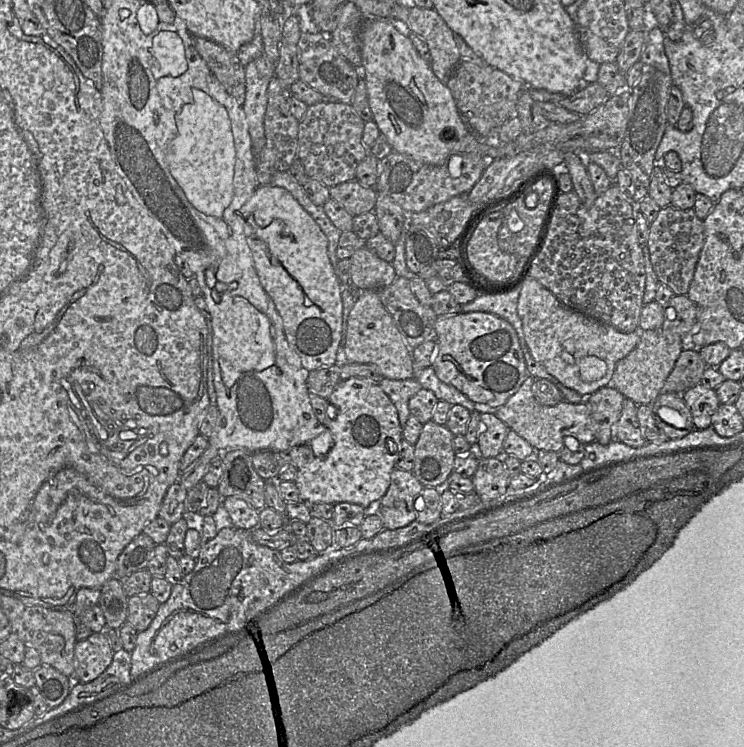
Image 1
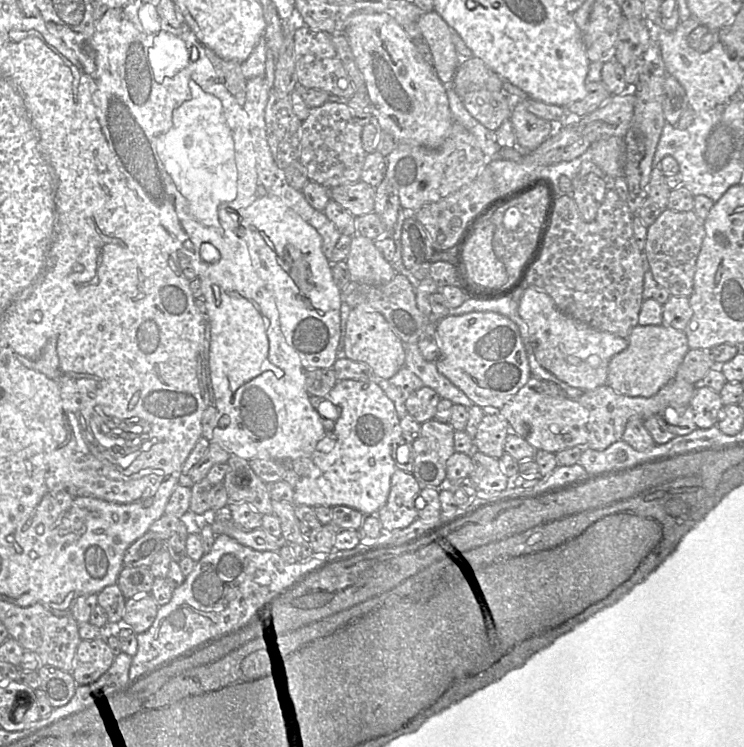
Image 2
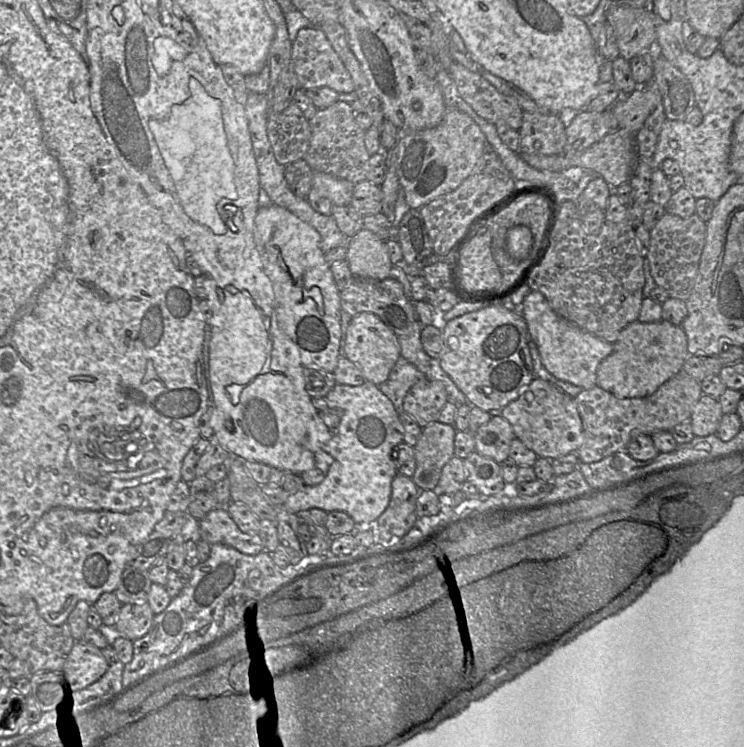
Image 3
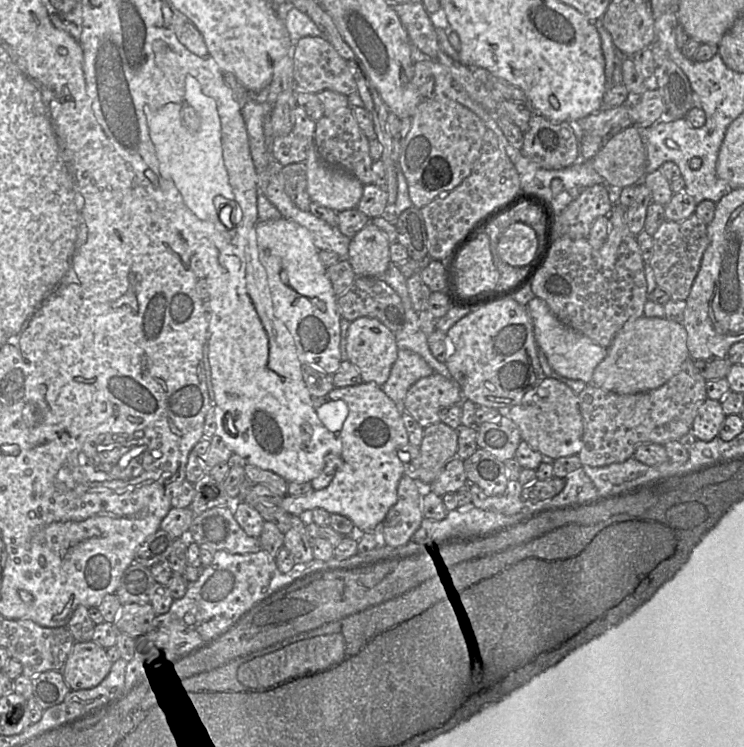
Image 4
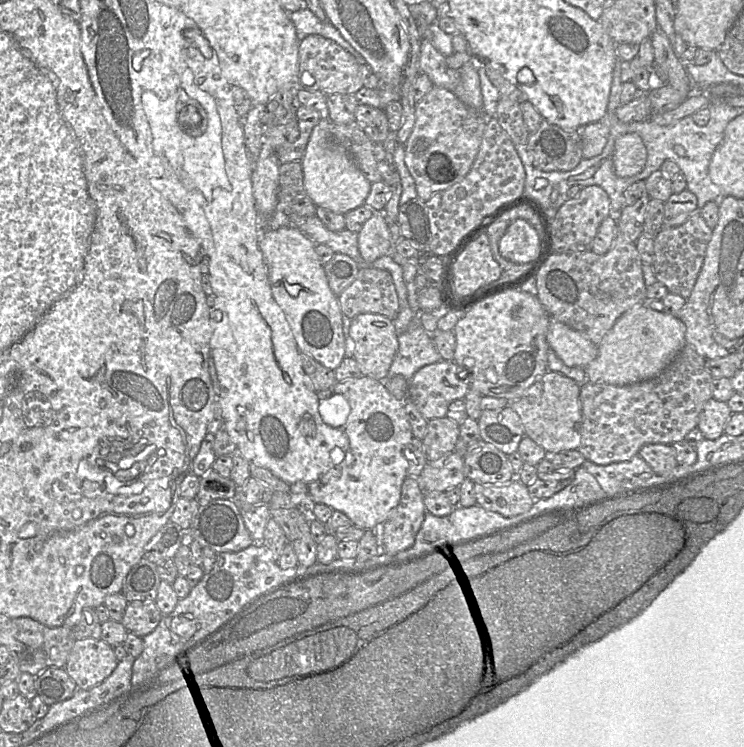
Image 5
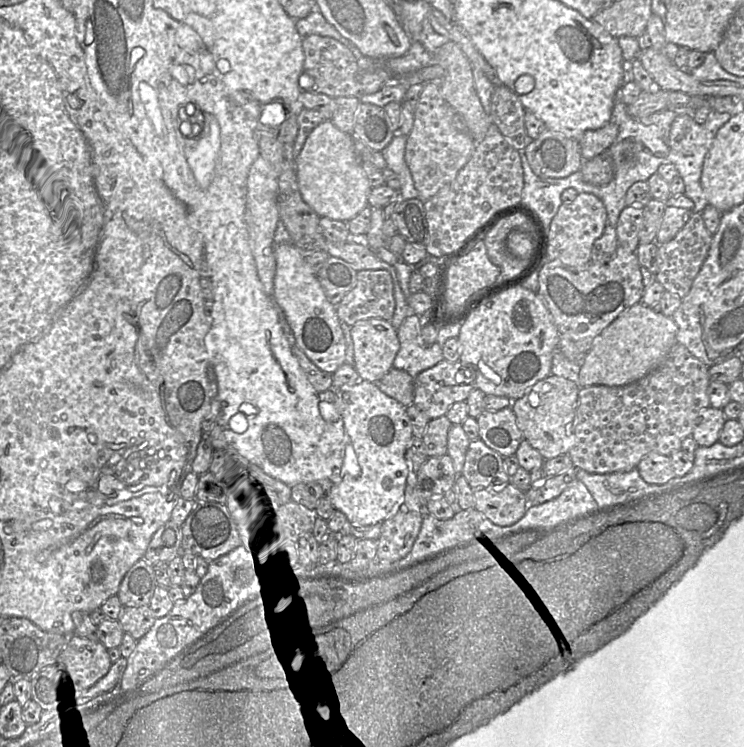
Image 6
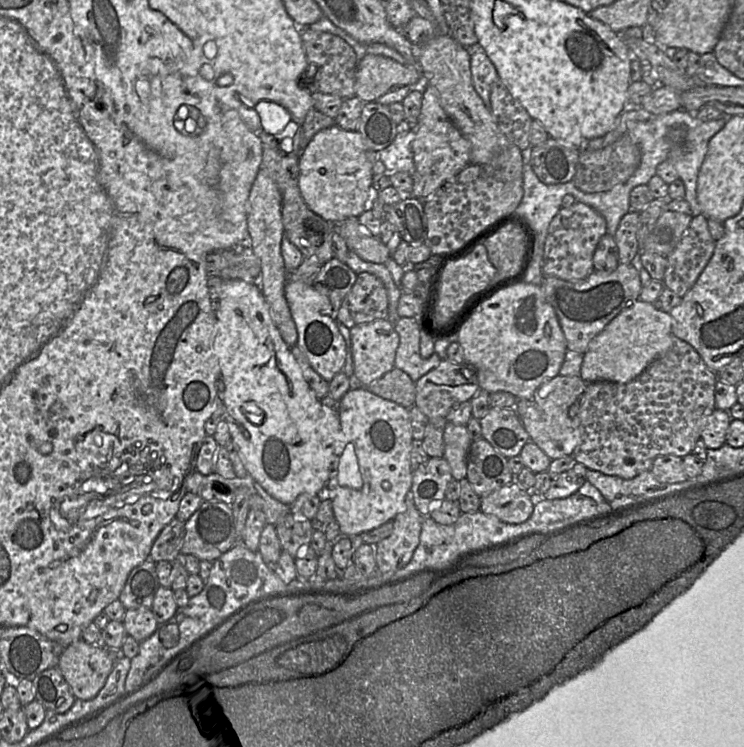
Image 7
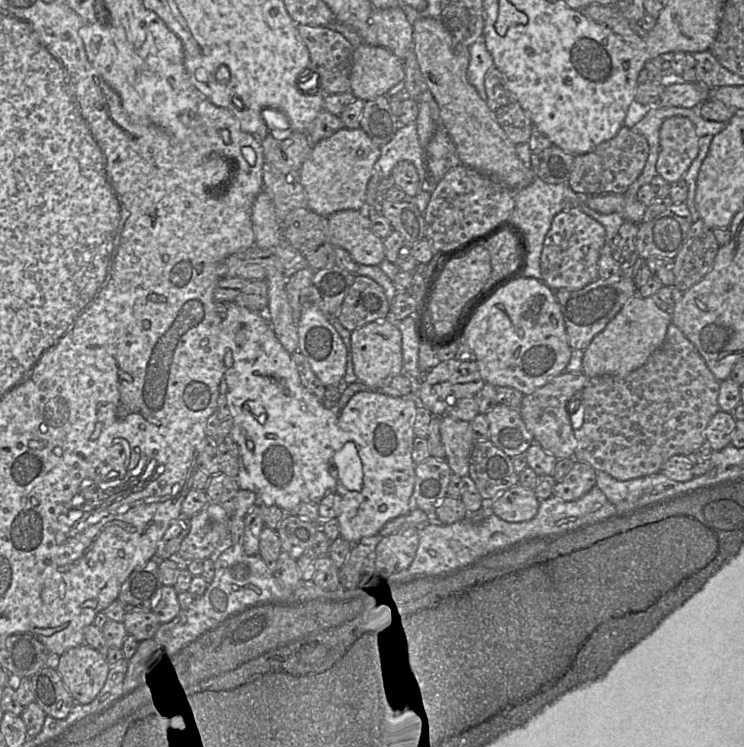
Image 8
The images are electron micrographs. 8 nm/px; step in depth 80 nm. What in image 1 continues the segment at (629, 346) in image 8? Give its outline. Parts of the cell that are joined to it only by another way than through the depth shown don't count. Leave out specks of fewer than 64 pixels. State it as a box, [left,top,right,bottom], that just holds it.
[611,329,684,405]

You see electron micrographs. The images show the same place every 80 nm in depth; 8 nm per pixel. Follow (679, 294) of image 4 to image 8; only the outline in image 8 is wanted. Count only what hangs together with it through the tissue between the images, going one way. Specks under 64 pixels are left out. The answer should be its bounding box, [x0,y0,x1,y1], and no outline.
[674,218,719,292]

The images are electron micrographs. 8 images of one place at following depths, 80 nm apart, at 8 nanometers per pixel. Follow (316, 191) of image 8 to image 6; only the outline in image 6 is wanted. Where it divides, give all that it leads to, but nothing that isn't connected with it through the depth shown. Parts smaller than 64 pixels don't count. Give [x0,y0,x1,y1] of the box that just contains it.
[295,120,372,222]

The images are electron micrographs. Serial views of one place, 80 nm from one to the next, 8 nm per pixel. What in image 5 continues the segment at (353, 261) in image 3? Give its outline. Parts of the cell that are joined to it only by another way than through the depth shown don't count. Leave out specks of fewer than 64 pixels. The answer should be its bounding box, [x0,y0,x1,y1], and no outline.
[358,212,391,265]

